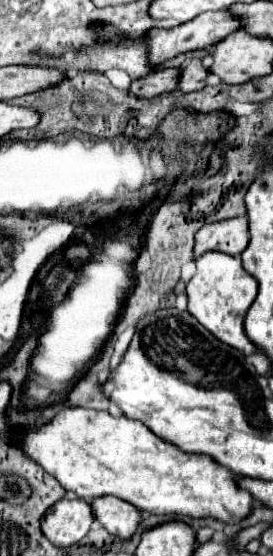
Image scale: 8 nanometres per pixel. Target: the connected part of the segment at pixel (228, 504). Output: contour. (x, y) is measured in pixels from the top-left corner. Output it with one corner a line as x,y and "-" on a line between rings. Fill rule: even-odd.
65,407
53,421
45,423
35,435
29,437
25,449
27,455
35,457
35,461
39,461
39,465
43,465
43,469
47,469
47,473
51,473
67,491
73,491
85,501
113,495
153,515
185,515
191,519
211,517
221,523
241,521
257,505
255,497
237,485
237,475
233,471
207,455
189,455
177,447
171,447
171,443
155,437
155,433
151,433
141,421
127,419
125,415
113,417
107,411

